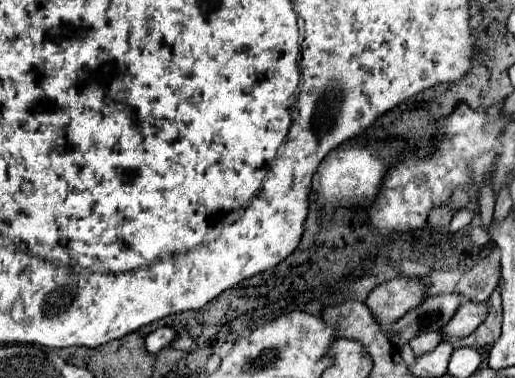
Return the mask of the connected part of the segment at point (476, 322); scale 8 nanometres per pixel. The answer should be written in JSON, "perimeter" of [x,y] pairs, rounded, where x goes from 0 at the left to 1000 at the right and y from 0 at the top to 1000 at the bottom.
{"perimeter":[[[903,796],[880,833],[880,844],[868,854],[868,865],[860,865],[856,876],[868,876],[868,886],[876,892],[907,892],[942,849],[946,828],[950,828],[946,802]]]}

